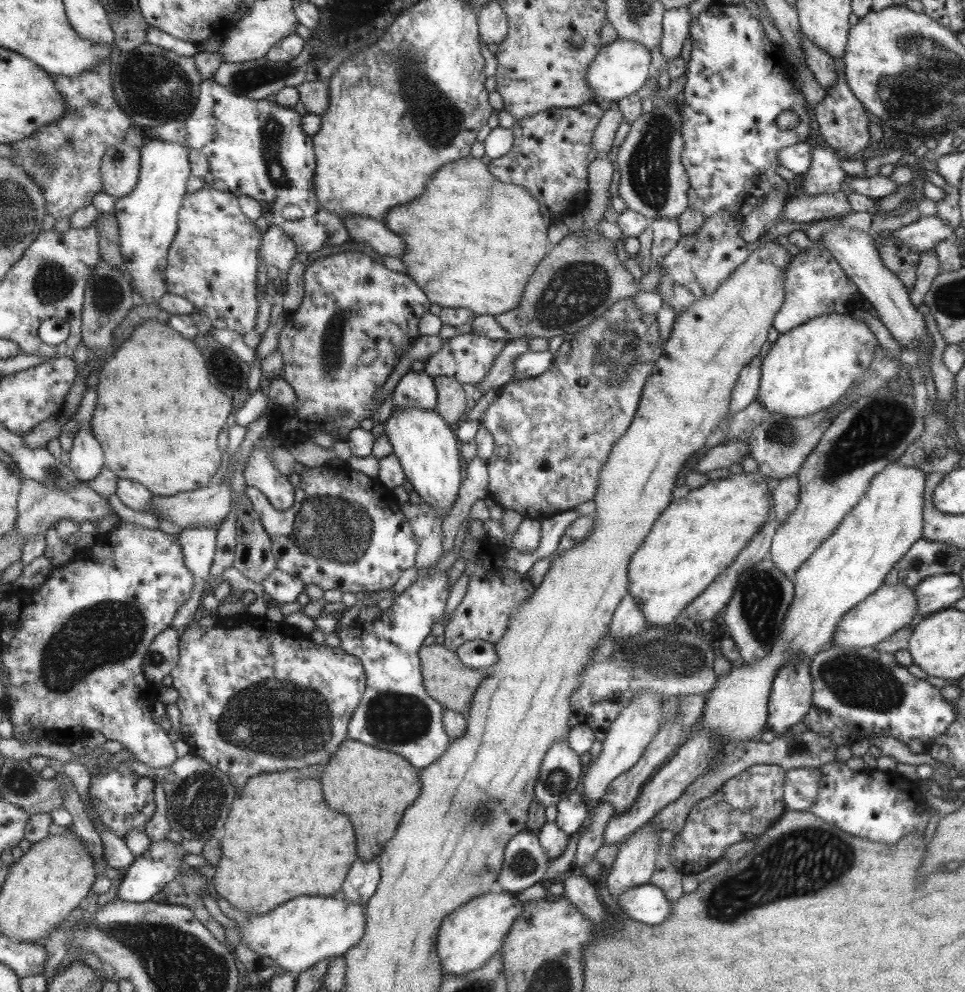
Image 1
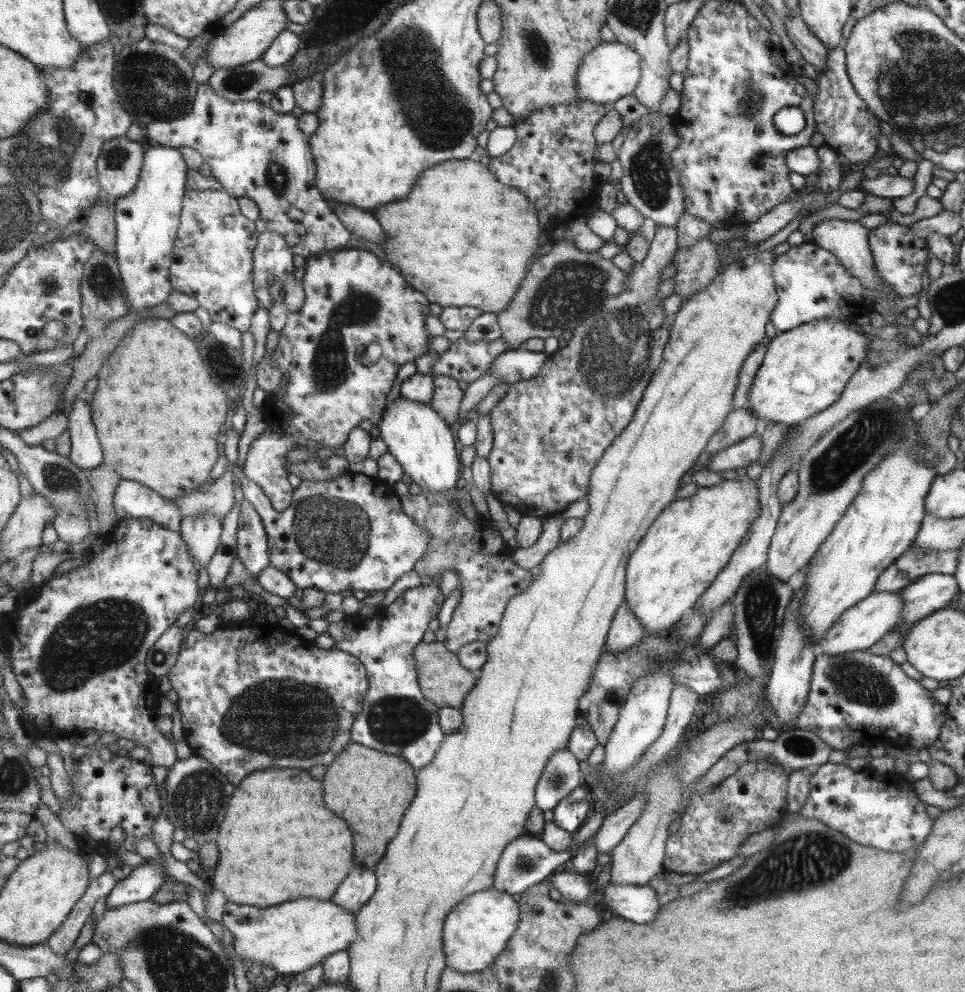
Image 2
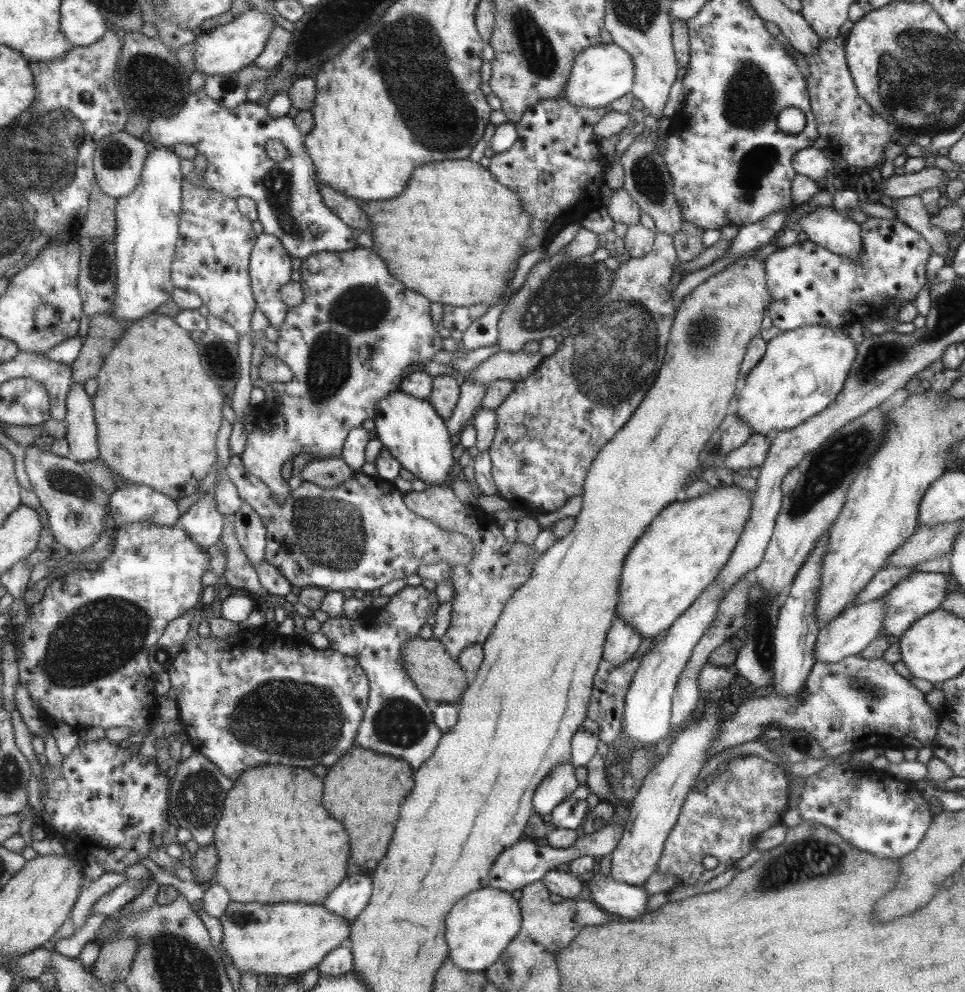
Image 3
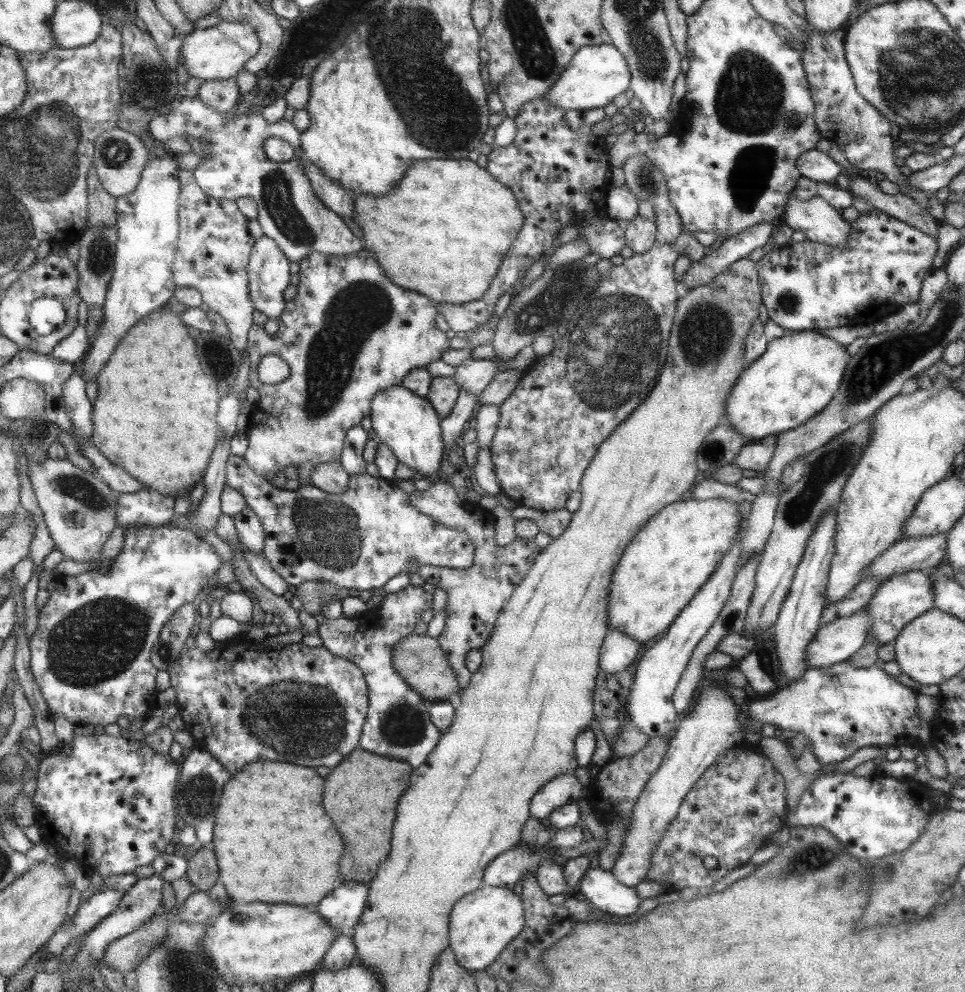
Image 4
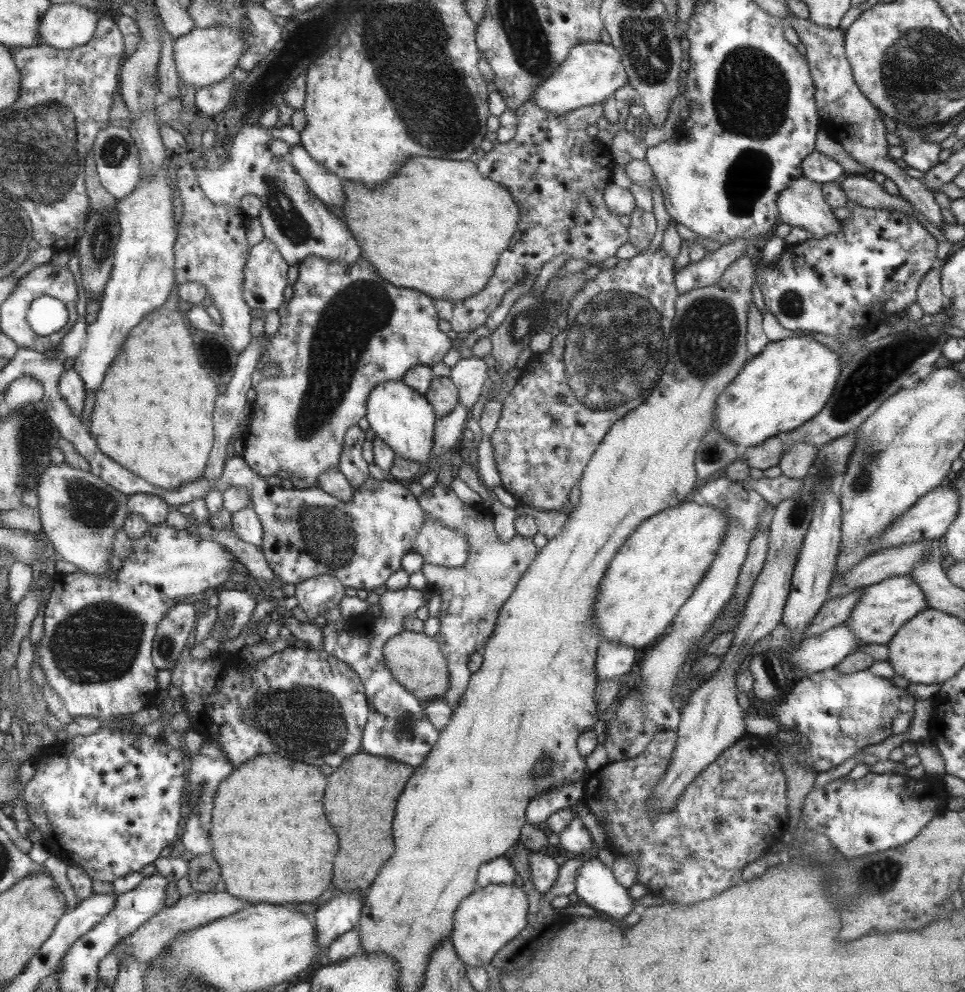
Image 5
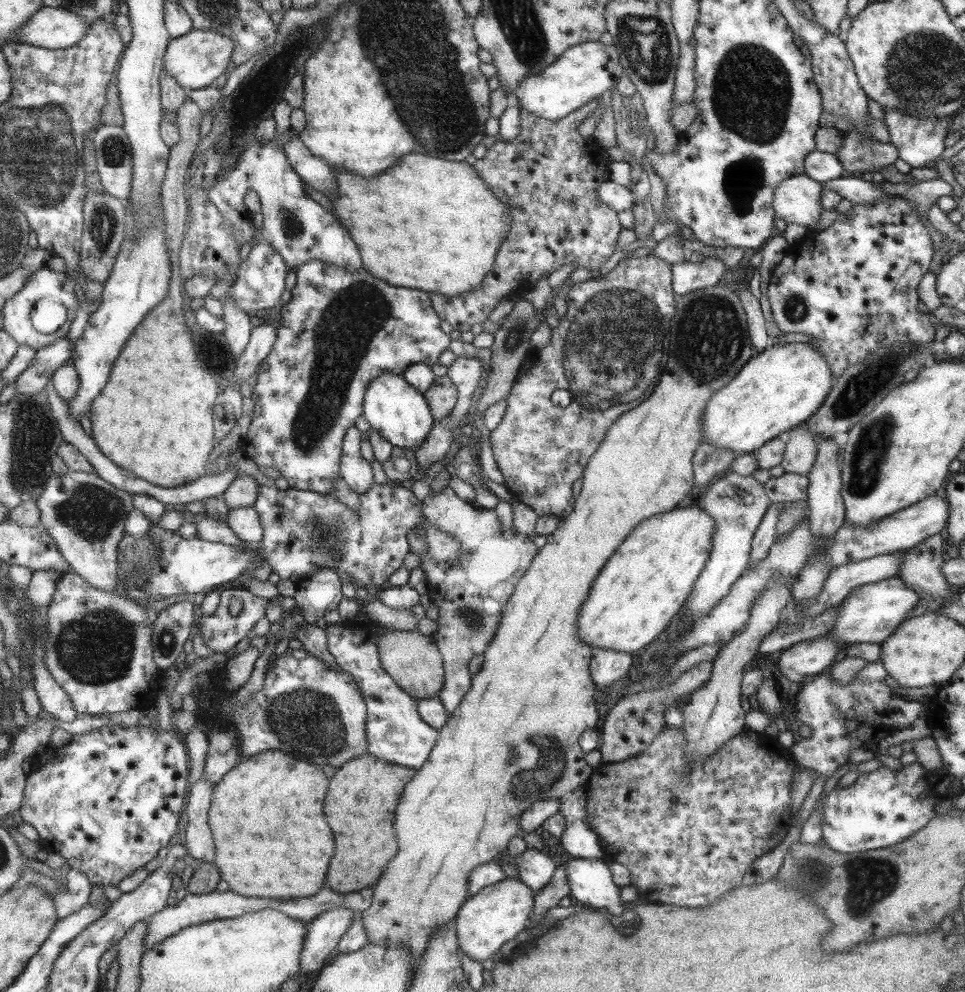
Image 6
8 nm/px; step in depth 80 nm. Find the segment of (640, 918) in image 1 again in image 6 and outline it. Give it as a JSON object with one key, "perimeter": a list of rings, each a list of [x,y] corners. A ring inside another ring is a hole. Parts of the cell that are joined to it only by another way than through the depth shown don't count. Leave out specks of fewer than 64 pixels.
{"perimeter":[[[568,859],[564,863],[567,886],[569,887],[569,898],[580,906],[600,909],[609,917],[617,916],[624,912],[628,905],[619,899],[620,888],[612,880],[612,873],[604,859]]]}

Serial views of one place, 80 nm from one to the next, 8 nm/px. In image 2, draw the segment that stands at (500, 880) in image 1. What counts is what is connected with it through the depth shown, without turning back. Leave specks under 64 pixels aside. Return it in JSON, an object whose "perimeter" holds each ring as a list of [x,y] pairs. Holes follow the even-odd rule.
{"perimeter":[[[524,833],[518,836],[512,843],[509,843],[500,854],[500,859],[496,862],[495,878],[492,880],[492,888],[504,893],[520,894],[528,886],[547,880],[553,870],[561,864],[565,864],[573,855],[580,850],[579,846],[557,852],[545,846],[537,836]]]}

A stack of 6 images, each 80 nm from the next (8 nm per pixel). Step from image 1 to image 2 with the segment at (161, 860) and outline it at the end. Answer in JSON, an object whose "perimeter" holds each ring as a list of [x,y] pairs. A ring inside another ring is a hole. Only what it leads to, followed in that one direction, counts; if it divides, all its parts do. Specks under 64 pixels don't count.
{"perimeter":[[[149,858],[148,862],[134,868],[130,875],[121,879],[106,896],[106,908],[119,908],[150,900],[150,896],[164,882],[164,873],[160,858]]]}

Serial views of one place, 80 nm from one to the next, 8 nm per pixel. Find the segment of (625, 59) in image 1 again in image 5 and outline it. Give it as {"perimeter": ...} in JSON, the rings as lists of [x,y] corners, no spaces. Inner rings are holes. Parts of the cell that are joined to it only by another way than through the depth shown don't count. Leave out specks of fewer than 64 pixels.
{"perimeter":[[[601,42],[577,45],[540,87],[533,88],[533,96],[528,102],[537,106],[537,109],[561,116],[577,108],[602,105],[604,98],[615,94],[617,88],[627,83],[627,76],[619,51],[612,45]]]}

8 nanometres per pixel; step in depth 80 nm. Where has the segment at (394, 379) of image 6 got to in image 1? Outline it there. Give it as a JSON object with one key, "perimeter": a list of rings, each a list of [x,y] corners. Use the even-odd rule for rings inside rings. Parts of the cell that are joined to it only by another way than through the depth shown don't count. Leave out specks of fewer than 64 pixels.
{"perimeter":[[[405,407],[393,411],[383,423],[383,433],[392,445],[392,454],[400,461],[404,475],[423,504],[435,509],[441,518],[449,514],[460,487],[458,440],[445,420],[434,410]]]}

